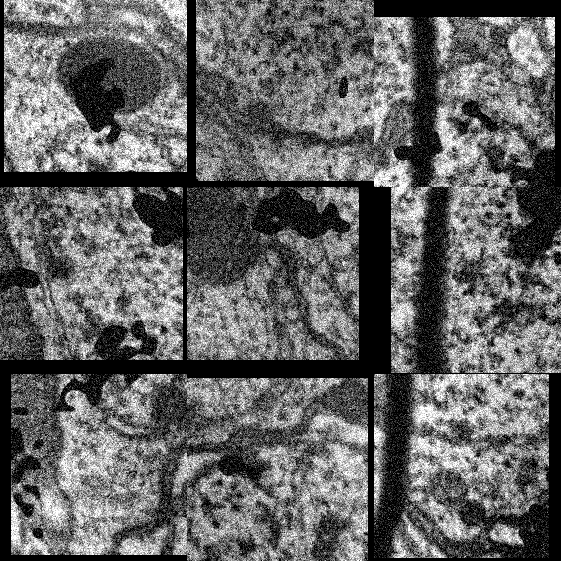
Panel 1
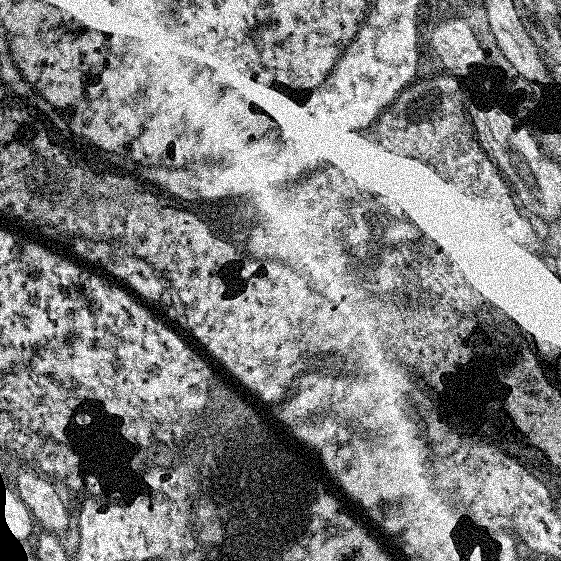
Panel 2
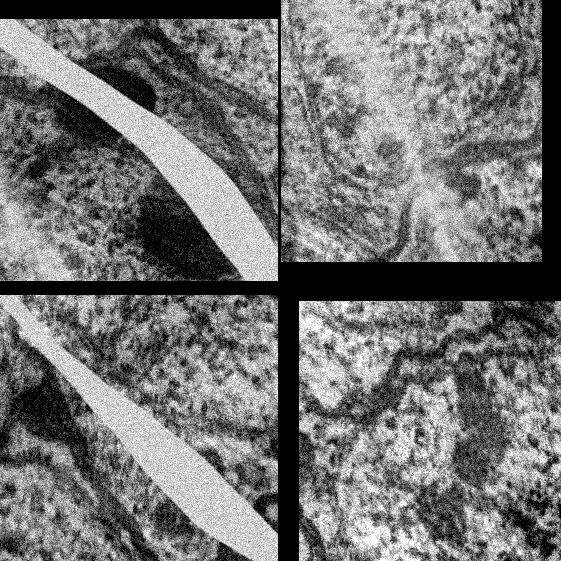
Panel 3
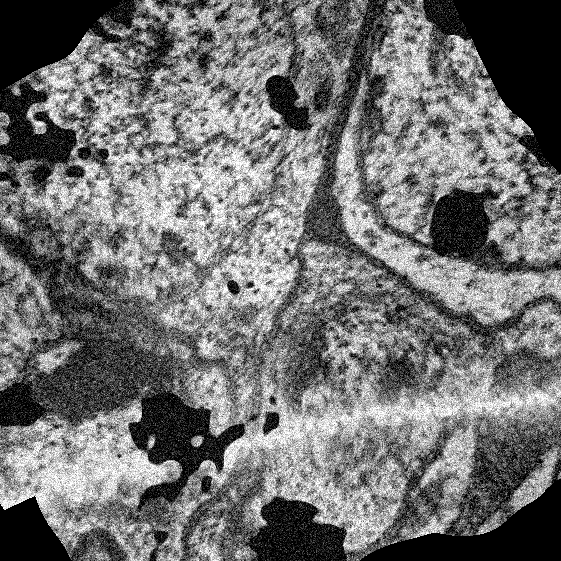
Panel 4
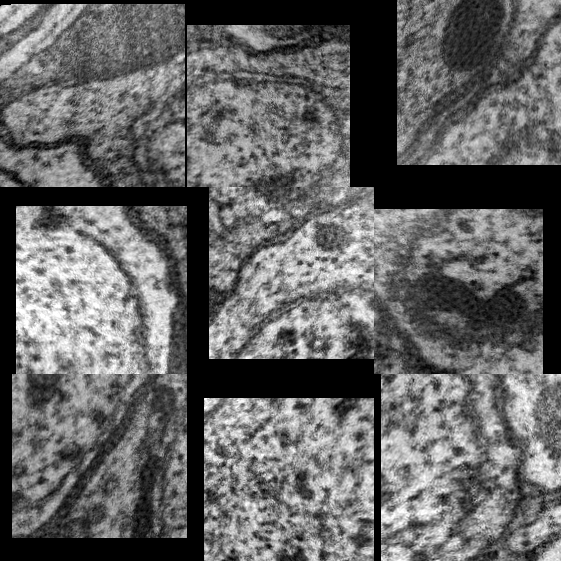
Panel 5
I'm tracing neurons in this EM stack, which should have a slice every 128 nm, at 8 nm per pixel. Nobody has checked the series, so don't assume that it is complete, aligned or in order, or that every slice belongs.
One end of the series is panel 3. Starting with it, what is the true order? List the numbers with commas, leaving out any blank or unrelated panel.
3, 1, 5, 4, 2

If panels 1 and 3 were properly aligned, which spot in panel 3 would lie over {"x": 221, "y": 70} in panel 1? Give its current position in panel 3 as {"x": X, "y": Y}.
{"x": 205, "y": 89}

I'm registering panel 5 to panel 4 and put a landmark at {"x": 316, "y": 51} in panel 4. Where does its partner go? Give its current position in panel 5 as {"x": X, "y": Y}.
{"x": 158, "y": 441}

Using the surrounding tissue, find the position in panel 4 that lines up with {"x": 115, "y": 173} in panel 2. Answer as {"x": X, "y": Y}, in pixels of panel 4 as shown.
{"x": 355, "y": 75}

